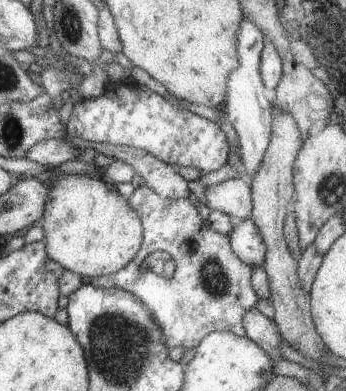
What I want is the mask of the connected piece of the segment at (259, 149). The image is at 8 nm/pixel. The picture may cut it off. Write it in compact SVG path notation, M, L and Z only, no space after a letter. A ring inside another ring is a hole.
M243 17L243 22L237 32L239 66L229 74L227 96L220 109L227 115L228 122L231 122L237 133L242 174L243 178L248 181L257 174L257 170L263 162L272 132L273 106L263 92L266 86L263 84L260 73L261 52L265 44L265 34L255 24L251 24L249 18Z

